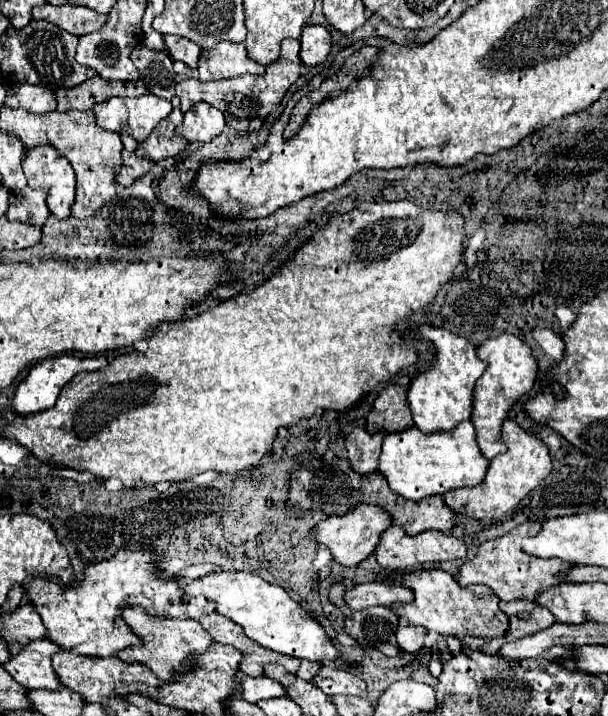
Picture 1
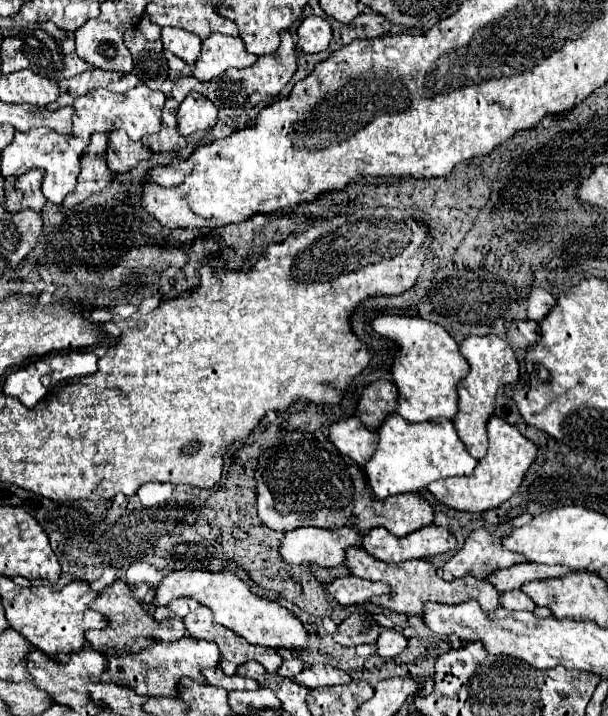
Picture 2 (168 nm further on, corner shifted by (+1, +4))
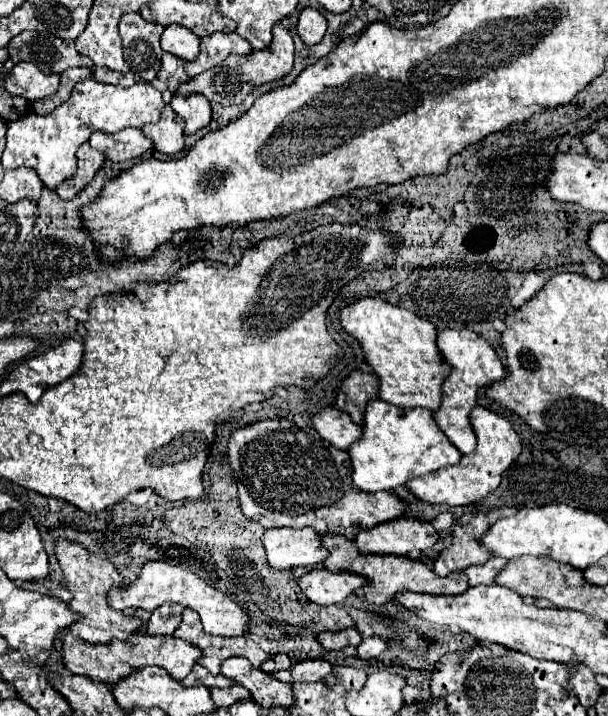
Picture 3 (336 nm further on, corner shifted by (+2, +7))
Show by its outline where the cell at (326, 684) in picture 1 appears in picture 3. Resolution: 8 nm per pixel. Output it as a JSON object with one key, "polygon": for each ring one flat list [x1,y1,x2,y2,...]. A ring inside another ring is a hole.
{"polygon":[[308,659,296,663,292,669,282,671,282,681,322,681,332,671,332,665,324,659]]}

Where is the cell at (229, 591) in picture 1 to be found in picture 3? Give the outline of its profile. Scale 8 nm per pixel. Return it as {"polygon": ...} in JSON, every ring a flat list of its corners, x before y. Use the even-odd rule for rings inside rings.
{"polygon":[[164,561,144,563,136,581,128,583,126,587,118,587,118,589,108,591,108,603,116,611,124,611,128,607,154,611,156,607,160,607,164,603,180,603,188,609,194,609,200,615,200,621,202,621,204,631,208,635,238,637,238,635,246,635,246,629,248,629,248,615,236,601,232,601,228,595,208,587,206,581,200,579,198,575,194,575,192,571,168,565]]}

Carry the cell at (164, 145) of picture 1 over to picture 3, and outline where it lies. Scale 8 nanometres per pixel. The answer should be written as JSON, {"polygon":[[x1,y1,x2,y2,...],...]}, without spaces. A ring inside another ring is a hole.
{"polygon":[[170,105,164,107,160,121,156,125,150,125,150,131,146,135,152,139,154,149,166,155,176,155,184,147,184,123]]}

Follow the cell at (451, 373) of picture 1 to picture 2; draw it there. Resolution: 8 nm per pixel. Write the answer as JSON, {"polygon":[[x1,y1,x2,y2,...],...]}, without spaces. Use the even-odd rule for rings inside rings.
{"polygon":[[379,316,373,320,373,330,401,346,401,354,393,364,393,382,399,388,397,414,409,422,455,418,459,410,457,384,467,376,469,366,463,354,459,354,459,344,447,334,447,330,435,322,413,316]]}

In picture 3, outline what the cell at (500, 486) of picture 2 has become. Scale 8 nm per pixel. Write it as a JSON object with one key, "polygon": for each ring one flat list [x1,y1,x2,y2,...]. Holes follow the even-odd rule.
{"polygon":[[474,407,472,413,470,413,470,423,472,423,472,429,474,429,476,439,478,439,478,445,476,445,474,453,462,455,460,463,456,463,452,467,442,467,438,471,426,473,426,475,406,483,408,491,412,495,416,495,420,501,424,501,424,503,444,503,444,505,452,505,452,507,454,505,476,503,500,485,502,473,520,455,522,443,520,443,518,433,498,413,494,413,490,409,484,409,484,407]]}

